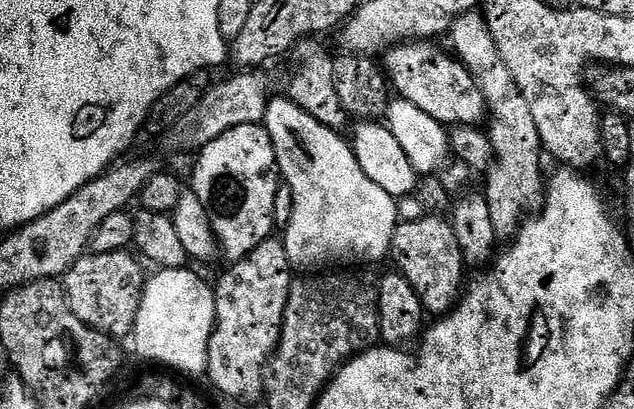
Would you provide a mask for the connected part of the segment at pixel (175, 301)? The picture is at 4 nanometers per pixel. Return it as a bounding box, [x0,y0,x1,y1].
[134,272,216,375]

